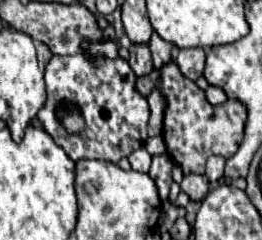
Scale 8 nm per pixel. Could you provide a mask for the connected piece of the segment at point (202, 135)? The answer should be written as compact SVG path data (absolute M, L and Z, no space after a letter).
M174 61L162 65L160 69L152 69L152 73L136 79L136 91L142 97L148 97L148 89L160 89L166 111L164 111L164 133L162 139L166 143L166 151L174 163L178 163L184 175L196 173L202 175L206 167L206 159L210 155L232 157L242 139L244 139L244 123L246 123L246 107L236 99L228 99L220 105L210 105L206 101L204 91L190 79L184 79Z

